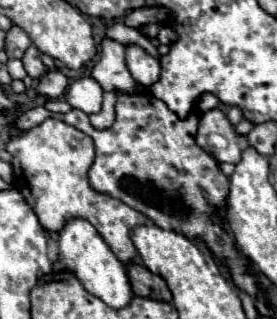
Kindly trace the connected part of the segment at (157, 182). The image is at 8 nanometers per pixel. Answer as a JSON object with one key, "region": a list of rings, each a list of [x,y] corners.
{"region":[[[120,94],[116,102],[116,122],[108,130],[96,130],[88,122],[88,116],[80,110],[70,110],[68,114],[54,114],[44,106],[32,108],[18,118],[20,130],[30,130],[42,124],[46,118],[58,118],[94,140],[96,160],[88,172],[88,180],[92,190],[110,194],[112,198],[122,200],[130,208],[142,212],[152,218],[160,228],[176,230],[188,238],[200,236],[208,248],[220,256],[230,272],[234,284],[248,292],[256,294],[256,280],[246,272],[248,258],[244,258],[224,228],[216,226],[212,220],[212,212],[222,212],[228,196],[228,178],[220,172],[218,162],[206,154],[194,140],[198,128],[198,114],[206,108],[216,108],[218,98],[212,94],[202,94],[198,108],[186,118],[180,120],[162,100],[152,96],[145,97],[147,104],[142,104],[142,94]]]}

